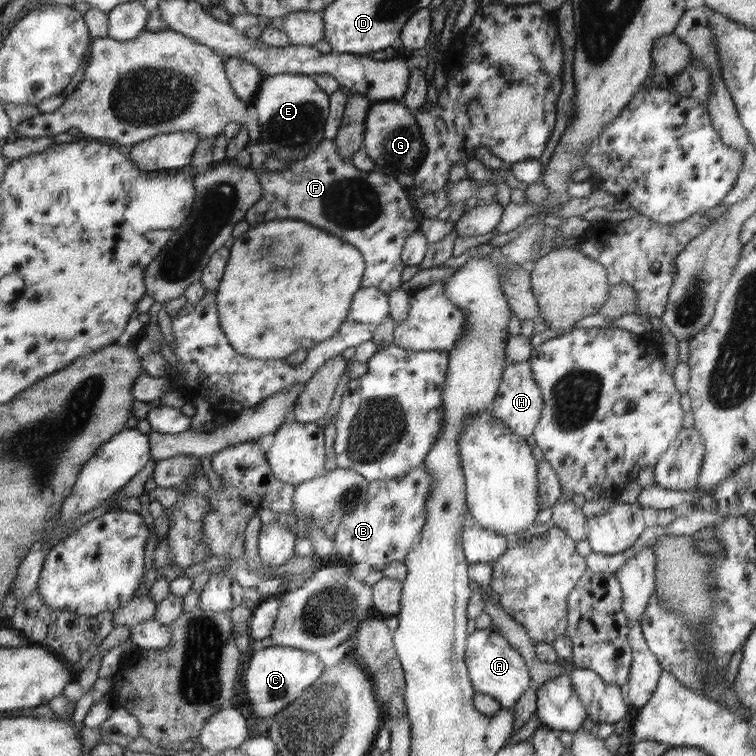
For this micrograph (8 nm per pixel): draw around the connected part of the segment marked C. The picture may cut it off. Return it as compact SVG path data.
M276 645L256 647L250 651L248 668L244 670L244 692L252 712L258 718L272 719L315 685L325 669L324 663L312 652Z

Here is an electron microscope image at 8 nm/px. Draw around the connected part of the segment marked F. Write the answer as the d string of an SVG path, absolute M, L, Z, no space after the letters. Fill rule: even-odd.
M332 139L321 141L314 152L299 161L290 162L288 167L277 171L256 170L256 176L262 184L262 196L248 210L246 220L252 227L274 219L300 219L311 223L312 226L330 230L334 234L357 247L366 260L366 272L363 274L363 288L374 287L388 292L400 288L402 282L402 245L406 237L416 231L418 224L414 222L412 214L414 208L410 204L410 196L402 184L398 184L392 175L375 170L373 173L360 170L352 164L351 159L344 159L337 151L337 144Z

